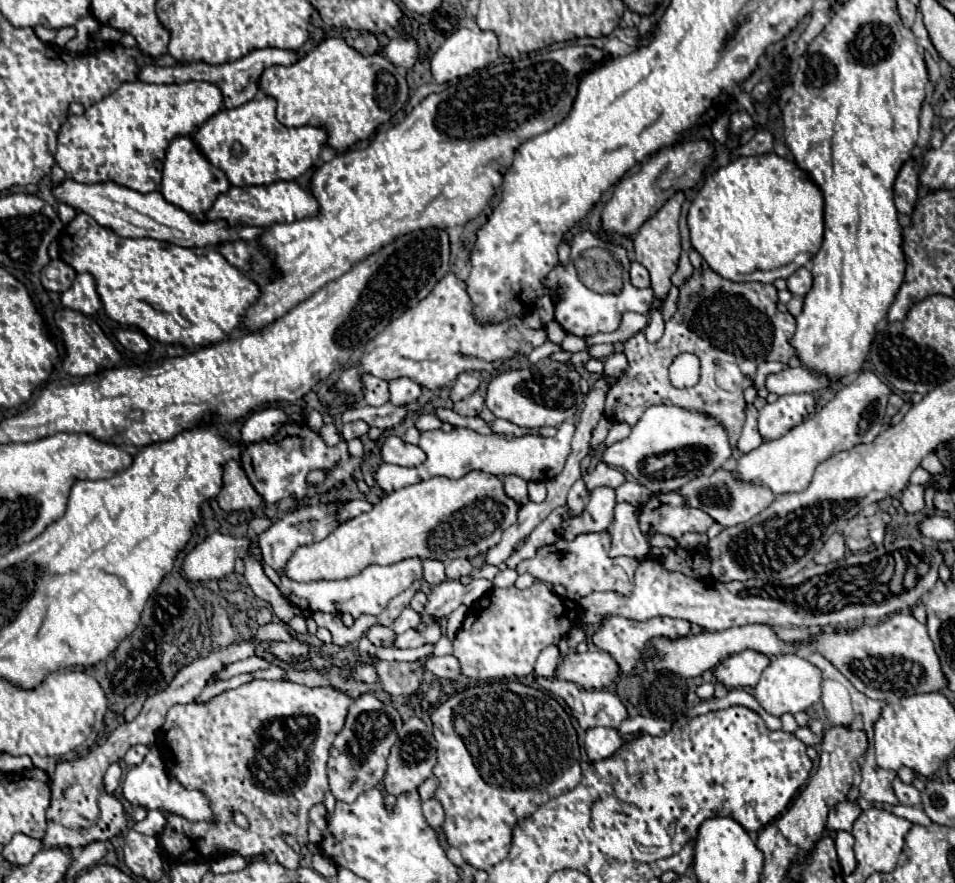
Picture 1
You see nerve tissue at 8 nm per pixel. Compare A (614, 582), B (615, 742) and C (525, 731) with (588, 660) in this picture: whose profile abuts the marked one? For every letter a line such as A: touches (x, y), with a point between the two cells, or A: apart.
A: apart
B: apart
C: apart

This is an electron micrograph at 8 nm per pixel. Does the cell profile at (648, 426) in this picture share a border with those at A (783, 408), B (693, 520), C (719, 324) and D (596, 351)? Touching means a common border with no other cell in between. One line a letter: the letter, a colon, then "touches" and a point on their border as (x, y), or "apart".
A: apart
B: touches (665, 492)
C: touches (691, 409)
D: apart

